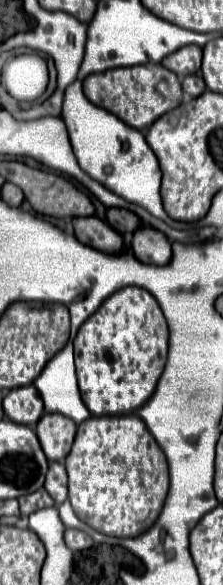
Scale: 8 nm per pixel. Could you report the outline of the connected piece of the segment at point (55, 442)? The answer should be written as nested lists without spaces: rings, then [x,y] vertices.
[[[44,413],[36,425],[36,435],[48,461],[60,461],[70,453],[76,435],[76,423],[58,413]]]

